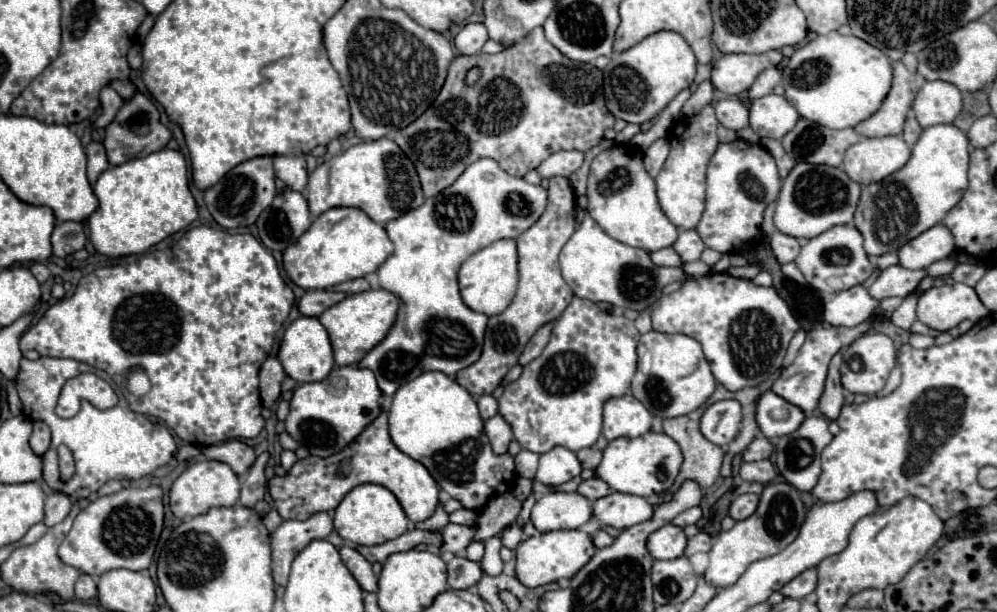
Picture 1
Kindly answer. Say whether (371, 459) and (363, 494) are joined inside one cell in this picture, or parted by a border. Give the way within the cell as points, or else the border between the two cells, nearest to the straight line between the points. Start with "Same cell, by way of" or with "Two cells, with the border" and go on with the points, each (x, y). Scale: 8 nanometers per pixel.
Two cells, with the border (332, 514), (340, 504), (340, 501), (352, 489), (355, 489), (358, 485), (376, 484), (386, 487), (396, 496), (410, 523)

